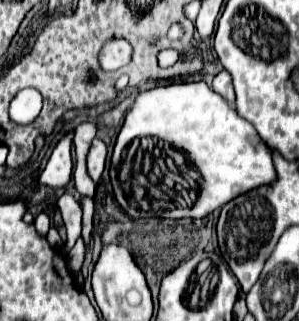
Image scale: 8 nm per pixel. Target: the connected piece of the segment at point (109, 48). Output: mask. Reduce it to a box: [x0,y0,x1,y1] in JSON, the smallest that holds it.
[99,39,131,71]

